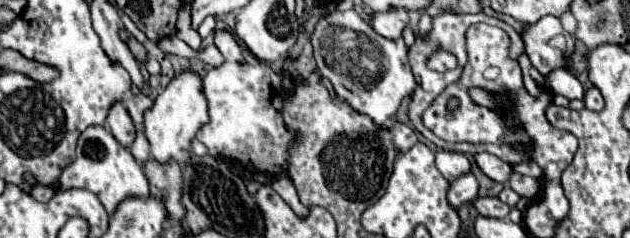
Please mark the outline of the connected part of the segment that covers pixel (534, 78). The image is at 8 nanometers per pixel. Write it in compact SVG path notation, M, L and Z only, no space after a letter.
M526 53L520 55L518 63L520 63L520 69L522 69L522 77L524 77L524 89L526 89L534 99L538 99L538 97L542 95L544 87L546 87L544 77L532 67L532 63L530 63L530 59L528 59Z

